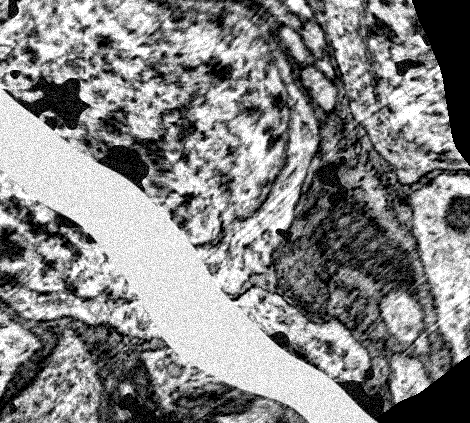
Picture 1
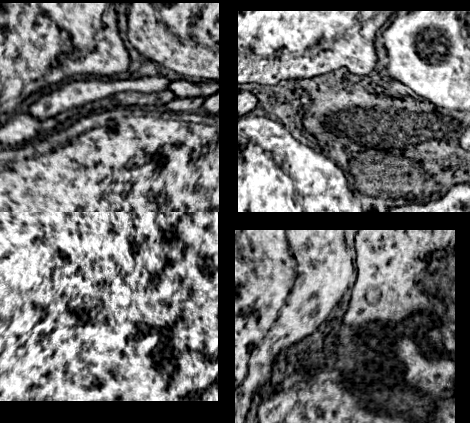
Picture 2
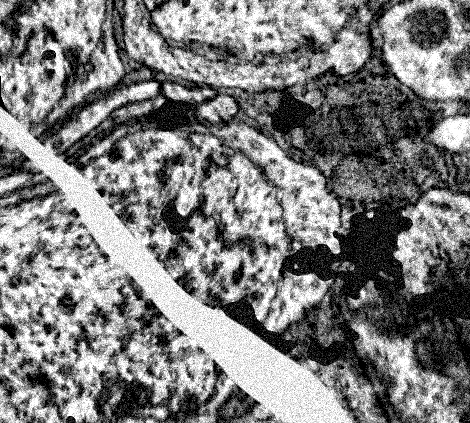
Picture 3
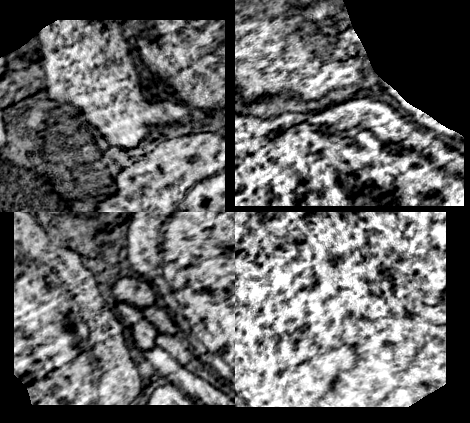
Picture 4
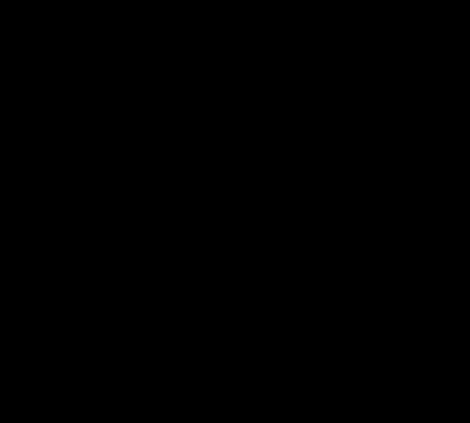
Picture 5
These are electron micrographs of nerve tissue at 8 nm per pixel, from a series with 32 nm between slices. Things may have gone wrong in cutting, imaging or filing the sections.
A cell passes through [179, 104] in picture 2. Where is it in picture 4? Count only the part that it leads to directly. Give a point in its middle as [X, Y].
[165, 323]

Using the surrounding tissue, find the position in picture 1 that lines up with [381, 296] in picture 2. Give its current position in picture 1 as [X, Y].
[176, 376]

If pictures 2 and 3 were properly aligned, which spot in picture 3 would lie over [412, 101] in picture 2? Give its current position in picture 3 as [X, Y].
[394, 92]

